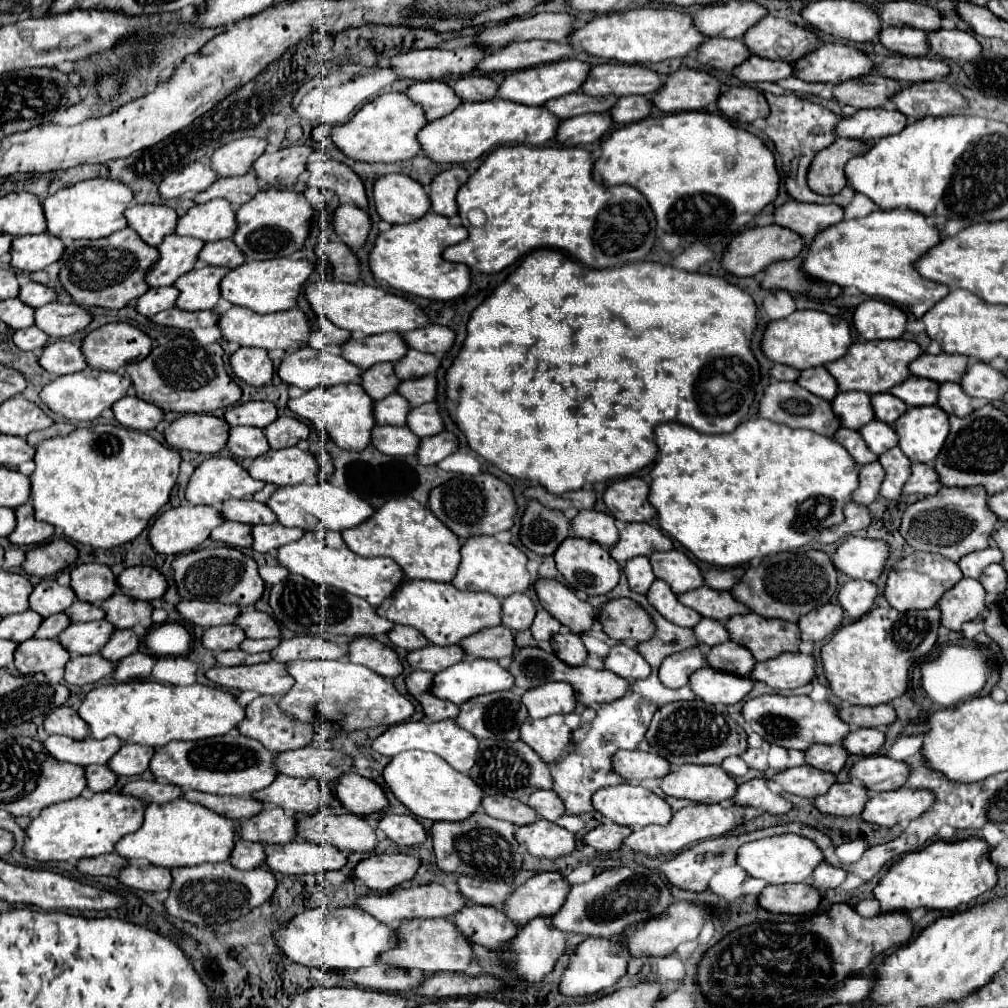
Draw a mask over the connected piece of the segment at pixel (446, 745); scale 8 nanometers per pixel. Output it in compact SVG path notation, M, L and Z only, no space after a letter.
M453 719L439 721L439 723L433 723L433 721L407 721L407 723L399 723L399 725L389 727L383 735L379 735L371 743L371 747L373 747L373 751L377 751L381 755L387 755L387 757L395 757L397 753L407 751L407 749L431 751L431 753L443 757L455 771L467 773L473 767L473 761L475 761L477 739L471 733L459 729L459 725Z

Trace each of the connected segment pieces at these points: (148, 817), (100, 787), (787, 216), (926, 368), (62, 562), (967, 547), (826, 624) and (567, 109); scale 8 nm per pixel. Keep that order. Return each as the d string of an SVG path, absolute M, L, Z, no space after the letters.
M175 799L163 805L151 803L145 809L143 825L135 833L129 833L121 841L117 841L115 853L127 861L145 859L151 865L165 869L219 863L227 861L233 849L233 839L237 839L237 833L233 833L233 825L237 825L237 821L217 817L217 813L213 813L211 809L205 809L203 805L193 805L189 801Z
M87 765L85 779L87 779L87 787L99 793L99 791L109 791L115 785L117 775L107 765Z
M789 201L773 211L773 223L799 233L805 243L809 243L819 231L839 223L841 219L843 219L843 209L839 205Z
M921 353L915 361L909 363L909 371L915 377L923 377L923 379L931 379L937 383L945 383L945 381L961 381L961 375L967 369L967 357L959 357L959 355L929 355L929 353Z
M57 539L51 543L39 545L35 549L29 549L25 553L23 569L27 575L51 577L63 569L69 569L71 565L75 565L75 561L77 561L77 549L71 543Z
M939 489L939 493L923 497L909 505L901 519L899 533L917 551L937 553L945 559L959 561L963 555L989 547L989 537L997 519L987 509L985 489Z
M827 603L813 609L797 623L801 631L801 641L813 641L813 643L823 641L841 625L841 619L843 619L843 609L837 603Z
M575 91L557 99L549 99L543 107L565 121L583 113L607 113L615 101L617 97L587 97L585 93Z

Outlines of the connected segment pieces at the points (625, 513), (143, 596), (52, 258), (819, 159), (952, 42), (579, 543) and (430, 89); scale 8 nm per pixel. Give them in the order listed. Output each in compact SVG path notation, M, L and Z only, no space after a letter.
M627 477L613 481L603 493L603 503L607 511L625 523L641 523L651 521L655 517L655 509L647 501L649 485L639 477Z
M127 567L117 575L117 585L121 593L141 601L159 599L167 591L165 577L153 567Z
M49 233L15 237L11 245L11 267L19 271L39 271L61 259L65 245Z
M835 139L833 145L825 147L811 161L807 183L819 195L835 195L845 187L843 167L851 157L863 155L873 141L857 141L857 139Z
M959 29L929 31L927 33L927 45L937 57L953 59L959 63L971 61L981 53L977 39L971 33L959 31Z
M567 537L557 553L553 555L559 573L565 577L565 581L579 591L585 591L587 595L607 595L617 583L619 583L619 565L617 561L609 555L607 549L601 545L589 541L589 539L577 539L577 537Z
M417 81L405 91L405 95L423 107L427 121L435 121L451 113L461 103L445 81Z

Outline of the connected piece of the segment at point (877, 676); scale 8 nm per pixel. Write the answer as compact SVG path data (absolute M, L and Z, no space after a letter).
M875 607L869 613L865 613L855 623L849 623L835 631L829 643L821 649L821 663L825 679L831 687L831 691L851 705L881 705L891 703L893 699L901 697L907 689L909 679L909 667L915 663L915 659L927 655L931 647L937 641L939 631L939 613L937 607L925 609L925 611L909 611L909 613L897 613L893 607Z

